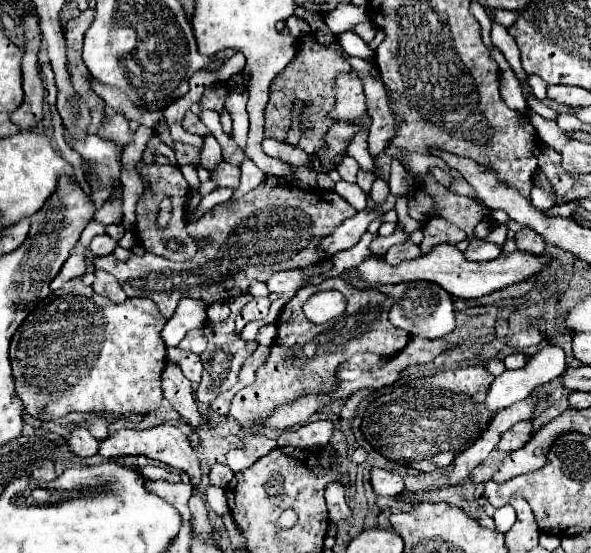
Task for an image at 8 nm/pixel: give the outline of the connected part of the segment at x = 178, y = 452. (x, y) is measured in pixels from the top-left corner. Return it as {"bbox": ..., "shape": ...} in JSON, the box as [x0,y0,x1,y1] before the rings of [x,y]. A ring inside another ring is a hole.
{"bbox":[99,424,201,486],"shape":[[[161,424],[161,426],[155,426],[155,428],[145,428],[145,430],[133,430],[133,428],[117,430],[101,442],[99,454],[105,456],[105,458],[113,458],[113,456],[121,456],[121,454],[143,454],[143,456],[159,460],[167,466],[175,466],[175,468],[181,468],[181,470],[189,472],[193,486],[199,486],[199,482],[201,482],[201,468],[199,468],[197,454],[189,446],[187,436],[177,426],[171,426],[171,424]]]}

